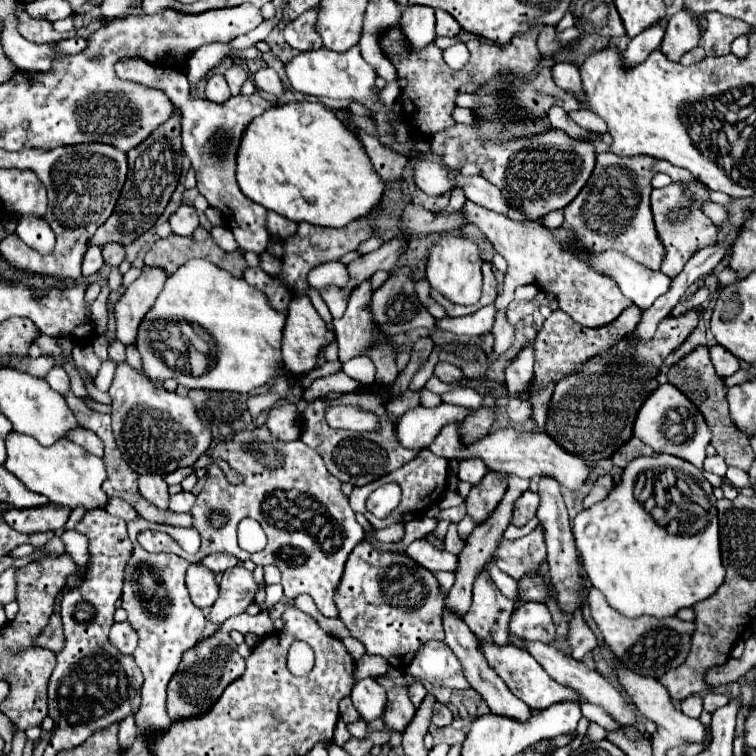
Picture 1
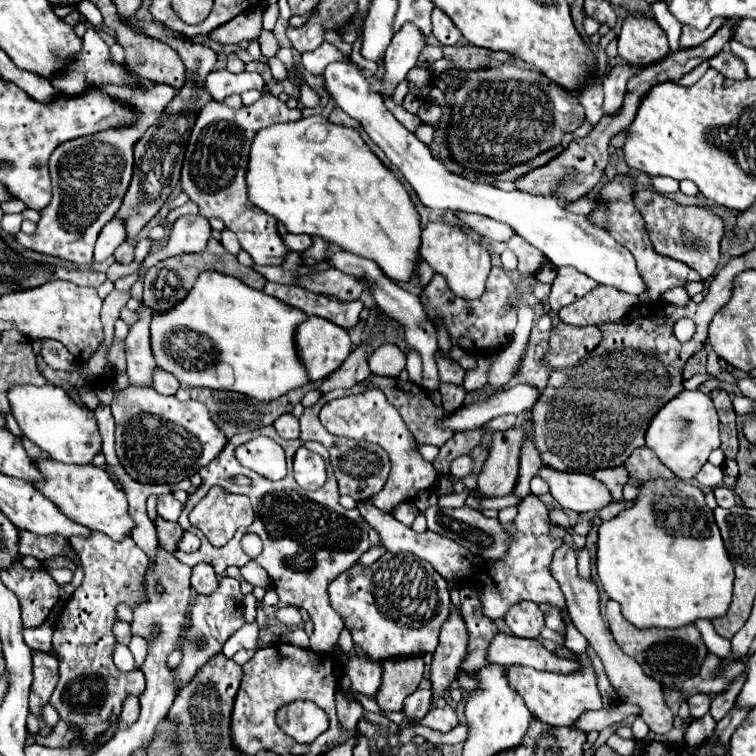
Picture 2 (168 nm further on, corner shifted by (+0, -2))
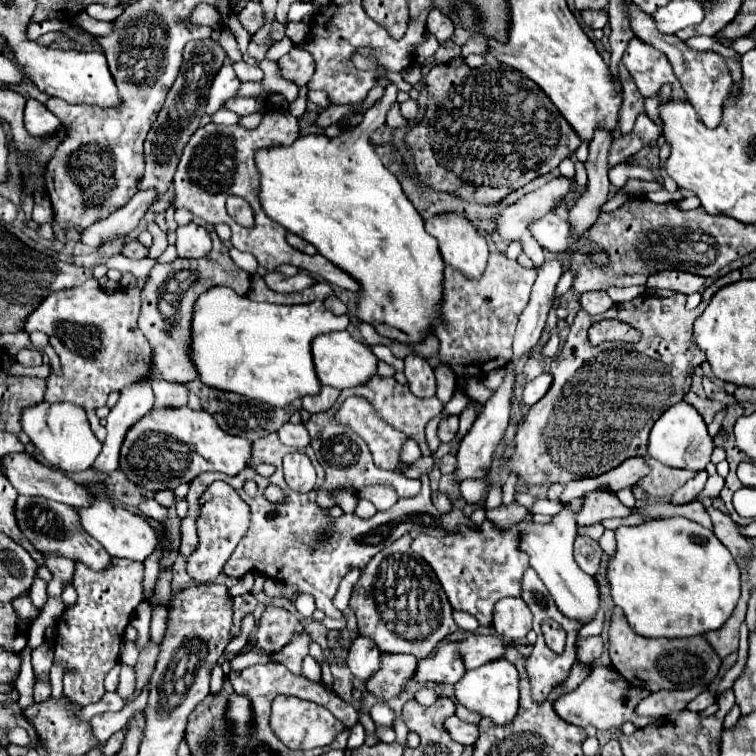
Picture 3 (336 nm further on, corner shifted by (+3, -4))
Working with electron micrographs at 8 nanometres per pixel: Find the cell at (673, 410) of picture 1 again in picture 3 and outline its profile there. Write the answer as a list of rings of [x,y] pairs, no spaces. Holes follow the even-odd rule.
[[[678,402],[672,408],[668,408],[658,422],[652,426],[650,432],[650,444],[648,454],[670,468],[684,468],[684,470],[704,470],[710,462],[714,450],[714,440],[708,434],[708,426],[700,412],[690,406],[688,402]]]

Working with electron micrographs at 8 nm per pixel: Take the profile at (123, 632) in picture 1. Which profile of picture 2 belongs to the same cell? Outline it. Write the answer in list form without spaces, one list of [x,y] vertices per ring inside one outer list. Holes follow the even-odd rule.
[[[117,644],[115,652],[113,652],[113,660],[115,660],[115,666],[121,670],[121,672],[129,672],[133,668],[133,654],[127,646],[123,644]]]

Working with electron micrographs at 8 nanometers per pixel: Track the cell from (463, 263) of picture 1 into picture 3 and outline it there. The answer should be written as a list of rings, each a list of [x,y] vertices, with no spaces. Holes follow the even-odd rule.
[[[450,212],[450,214],[442,214],[442,216],[432,216],[424,224],[426,224],[426,232],[438,240],[438,250],[442,254],[444,264],[454,266],[456,270],[466,274],[466,278],[470,278],[470,280],[482,278],[482,274],[486,270],[486,260],[488,260],[488,244],[462,214]]]

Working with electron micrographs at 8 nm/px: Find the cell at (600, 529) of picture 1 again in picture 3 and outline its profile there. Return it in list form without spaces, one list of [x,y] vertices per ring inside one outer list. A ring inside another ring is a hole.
[[[684,516],[616,528],[616,552],[608,558],[606,578],[610,582],[612,600],[624,610],[628,624],[636,634],[650,638],[686,638],[718,630],[728,620],[740,598],[740,570],[732,554],[712,530]]]

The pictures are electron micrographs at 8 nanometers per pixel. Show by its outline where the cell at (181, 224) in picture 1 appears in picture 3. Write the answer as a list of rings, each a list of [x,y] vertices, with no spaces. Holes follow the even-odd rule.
[[[194,222],[178,226],[176,230],[176,250],[180,258],[204,258],[212,248],[210,232]]]

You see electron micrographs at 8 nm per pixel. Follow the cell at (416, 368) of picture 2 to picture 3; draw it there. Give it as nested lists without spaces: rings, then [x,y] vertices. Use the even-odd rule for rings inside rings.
[[[382,344],[372,346],[372,352],[376,354],[376,358],[378,358],[378,360],[384,360],[384,362],[388,362],[390,366],[394,366],[394,368],[396,368],[396,372],[402,372],[402,370],[404,370],[404,360],[396,358],[396,356],[390,352],[390,348],[388,348],[388,346],[382,346]]]

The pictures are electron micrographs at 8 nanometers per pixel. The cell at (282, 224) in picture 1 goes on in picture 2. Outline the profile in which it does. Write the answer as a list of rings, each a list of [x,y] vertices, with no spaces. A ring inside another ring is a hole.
[[[279,224],[279,234],[281,234],[283,242],[285,242],[291,250],[295,250],[295,252],[305,252],[305,250],[313,244],[313,242],[311,242],[311,236],[291,234],[291,232],[287,232],[287,228],[285,228],[283,224]]]

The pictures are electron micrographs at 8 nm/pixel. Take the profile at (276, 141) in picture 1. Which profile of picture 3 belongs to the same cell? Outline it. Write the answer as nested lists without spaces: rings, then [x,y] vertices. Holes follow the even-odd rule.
[[[388,82],[382,98],[378,98],[363,114],[363,120],[348,136],[328,138],[326,134],[304,134],[290,146],[270,146],[256,152],[256,168],[260,172],[260,204],[262,210],[288,232],[298,234],[316,246],[316,250],[346,270],[362,286],[356,316],[372,324],[382,336],[394,338],[402,344],[420,342],[430,334],[430,322],[438,314],[442,298],[444,262],[438,252],[436,238],[426,234],[422,216],[406,198],[398,178],[380,162],[370,144],[370,134],[384,125],[390,106],[396,102],[398,88]]]

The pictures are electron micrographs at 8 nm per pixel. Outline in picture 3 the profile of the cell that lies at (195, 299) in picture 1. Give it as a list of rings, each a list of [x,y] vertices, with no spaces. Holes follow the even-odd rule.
[[[214,286],[198,296],[194,304],[194,318],[192,318],[192,338],[190,338],[190,360],[198,370],[198,378],[212,388],[228,390],[242,394],[246,398],[254,398],[266,402],[270,406],[286,406],[296,398],[318,394],[320,382],[316,372],[312,370],[312,352],[310,342],[314,336],[332,332],[332,330],[346,330],[350,324],[348,314],[336,316],[324,308],[320,300],[302,304],[302,306],[278,306],[278,304],[260,304],[250,300],[248,296],[238,296],[228,286]]]

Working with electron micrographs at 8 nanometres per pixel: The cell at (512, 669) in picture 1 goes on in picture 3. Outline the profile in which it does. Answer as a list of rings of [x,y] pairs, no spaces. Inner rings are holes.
[[[592,666],[590,674],[586,676],[586,680],[572,692],[562,694],[556,702],[554,702],[554,712],[568,724],[586,728],[586,726],[594,726],[598,730],[608,730],[612,726],[622,726],[624,722],[634,722],[638,728],[646,728],[650,724],[652,718],[640,718],[634,714],[636,704],[646,698],[650,694],[650,690],[646,688],[638,688],[628,684],[618,672],[614,672],[612,668],[606,666]]]

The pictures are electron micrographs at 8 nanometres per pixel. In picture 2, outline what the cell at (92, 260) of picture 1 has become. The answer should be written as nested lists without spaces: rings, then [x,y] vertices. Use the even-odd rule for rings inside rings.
[[[113,218],[109,224],[105,224],[105,228],[99,232],[97,244],[95,244],[95,262],[103,262],[107,258],[113,256],[113,252],[117,250],[117,246],[121,242],[127,240],[127,230],[125,230],[125,222],[121,218]]]

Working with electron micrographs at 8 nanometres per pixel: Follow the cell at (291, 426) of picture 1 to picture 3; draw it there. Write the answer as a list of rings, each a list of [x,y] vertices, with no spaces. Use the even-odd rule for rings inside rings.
[[[286,422],[278,430],[278,438],[286,446],[292,446],[292,448],[302,448],[302,446],[308,446],[308,442],[310,442],[310,436],[306,434],[304,424],[290,424],[290,422]]]

